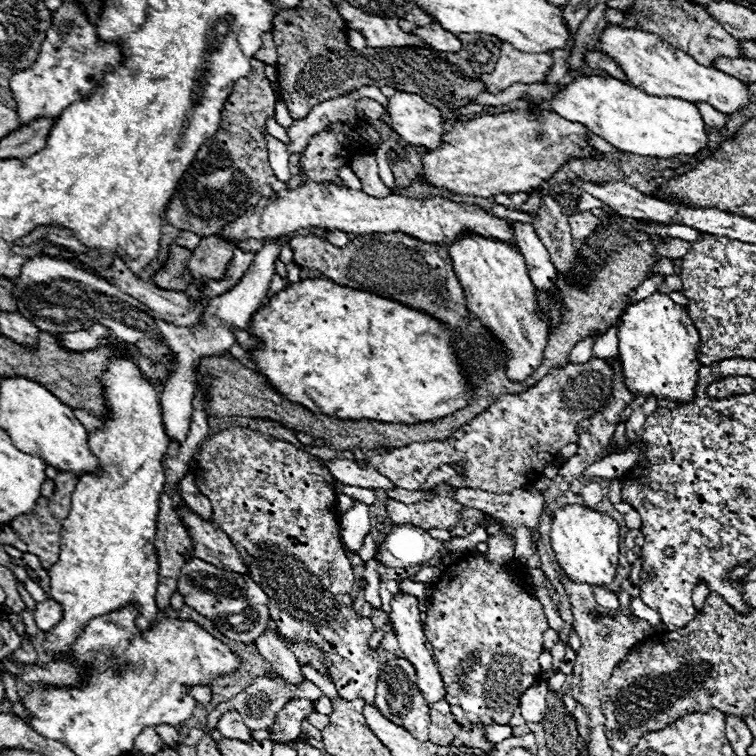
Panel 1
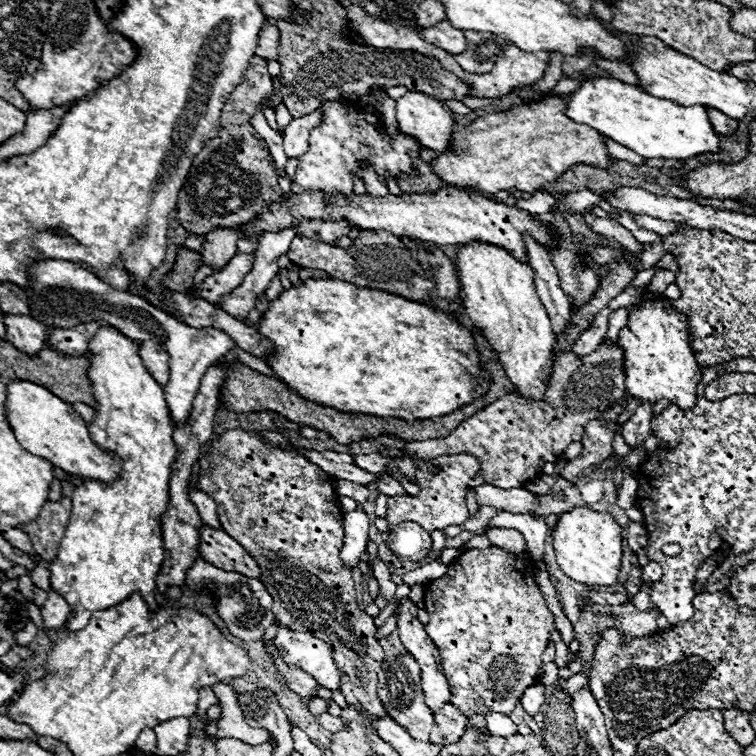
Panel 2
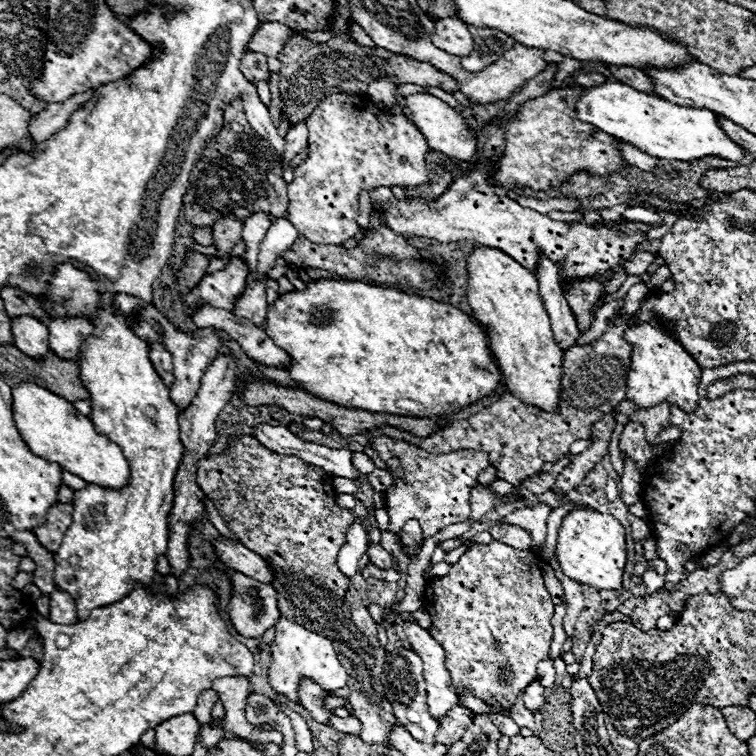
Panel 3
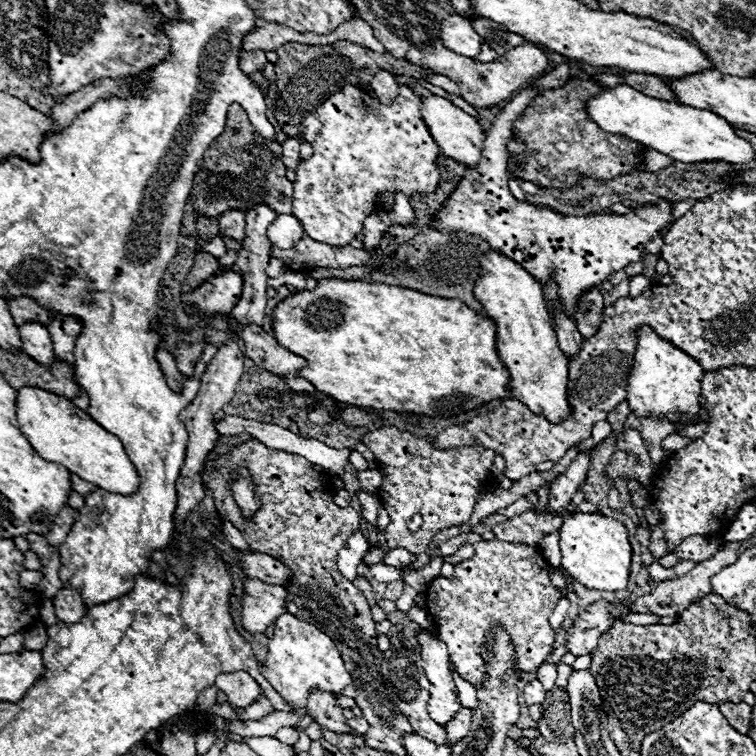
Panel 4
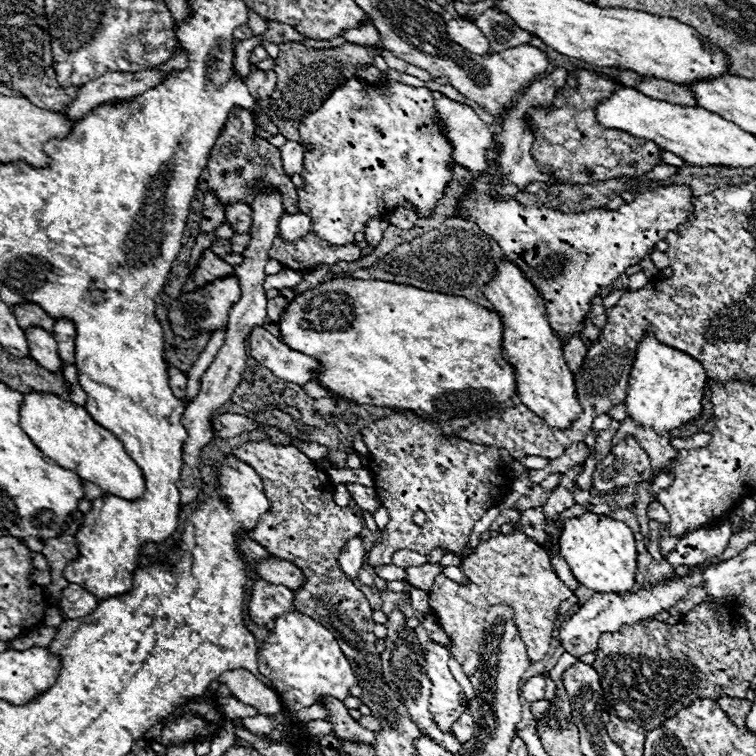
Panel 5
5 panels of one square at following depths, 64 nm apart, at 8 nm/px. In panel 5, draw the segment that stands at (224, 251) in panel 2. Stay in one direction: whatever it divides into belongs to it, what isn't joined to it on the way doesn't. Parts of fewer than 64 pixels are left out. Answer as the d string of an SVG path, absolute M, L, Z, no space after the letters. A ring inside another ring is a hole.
M240 202L236 206L228 206L226 208L226 224L230 224L230 228L238 234L246 234L250 230L250 224L252 224L250 206L240 204Z

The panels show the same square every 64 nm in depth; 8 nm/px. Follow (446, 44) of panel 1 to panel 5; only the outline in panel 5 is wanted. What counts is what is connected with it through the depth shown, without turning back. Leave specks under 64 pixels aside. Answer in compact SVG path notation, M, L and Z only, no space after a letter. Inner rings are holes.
M452 18L450 22L446 22L446 32L452 44L458 44L462 50L468 50L470 54L482 56L488 52L488 40L472 20Z

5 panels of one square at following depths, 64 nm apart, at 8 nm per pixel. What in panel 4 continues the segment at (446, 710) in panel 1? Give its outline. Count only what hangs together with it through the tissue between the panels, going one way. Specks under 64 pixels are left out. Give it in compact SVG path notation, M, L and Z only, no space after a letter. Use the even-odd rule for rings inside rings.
M460 708L454 718L444 726L446 730L446 738L450 744L456 744L460 738L464 738L464 734L470 730L470 712L468 708Z

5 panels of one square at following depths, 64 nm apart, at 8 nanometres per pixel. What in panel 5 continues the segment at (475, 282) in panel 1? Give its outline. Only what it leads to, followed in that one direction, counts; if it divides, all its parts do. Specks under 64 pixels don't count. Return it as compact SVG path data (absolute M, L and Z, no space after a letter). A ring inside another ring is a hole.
M498 260L496 276L482 288L482 294L502 318L502 358L514 366L518 400L550 426L568 428L578 418L582 406L574 396L574 378L564 360L562 344L550 328L540 292L514 262Z

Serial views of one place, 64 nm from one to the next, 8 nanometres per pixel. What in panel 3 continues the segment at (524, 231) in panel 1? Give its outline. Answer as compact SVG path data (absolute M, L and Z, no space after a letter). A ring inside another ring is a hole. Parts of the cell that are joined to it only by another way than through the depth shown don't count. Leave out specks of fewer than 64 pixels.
M540 254L540 260L538 260L536 280L538 280L540 298L546 306L550 322L552 322L552 332L556 334L556 342L560 342L560 348L566 350L576 344L580 330L578 330L576 318L562 294L560 280L558 280L558 268L544 254Z

